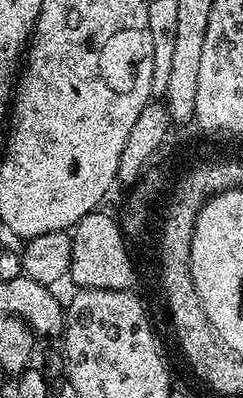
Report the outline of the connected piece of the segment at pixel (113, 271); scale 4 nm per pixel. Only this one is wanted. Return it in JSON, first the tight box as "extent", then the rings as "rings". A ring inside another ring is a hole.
{"extent":[69,210,136,292],"rings":[[[96,210],[81,218],[73,229],[69,280],[70,283],[75,283],[74,287],[79,290],[100,288],[126,292],[136,287],[135,268],[131,265],[130,254],[127,253],[129,244],[118,219],[103,211]]]}

